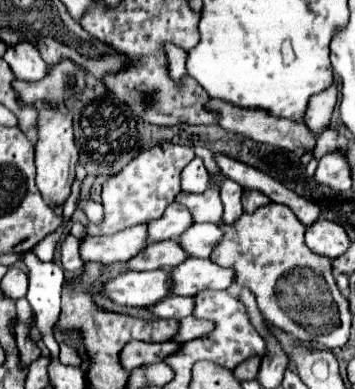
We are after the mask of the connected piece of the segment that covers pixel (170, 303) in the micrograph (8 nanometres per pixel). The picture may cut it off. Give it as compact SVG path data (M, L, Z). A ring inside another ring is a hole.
M170 295L170 297L160 299L154 305L148 305L146 309L152 313L152 317L158 317L158 319L182 319L182 317L188 317L192 313L194 299Z

